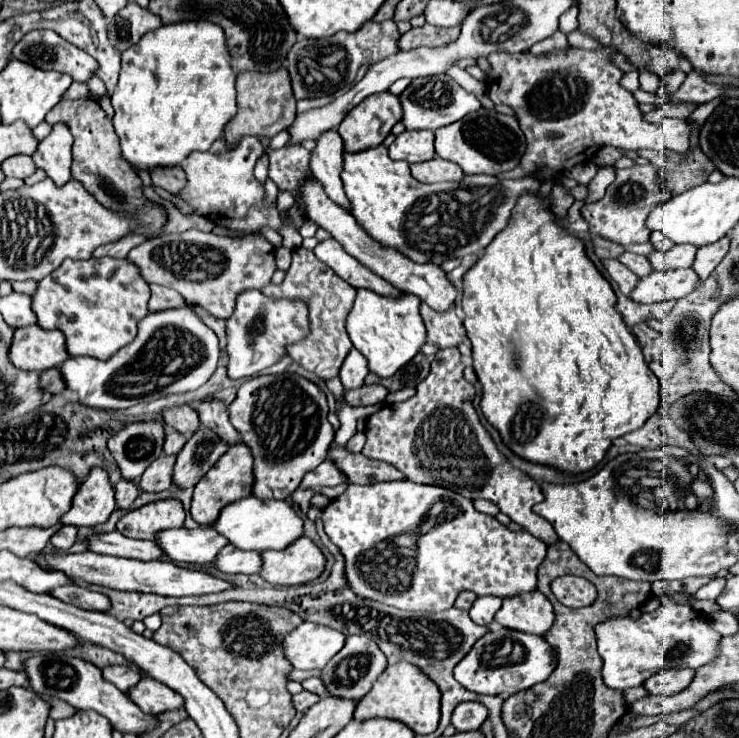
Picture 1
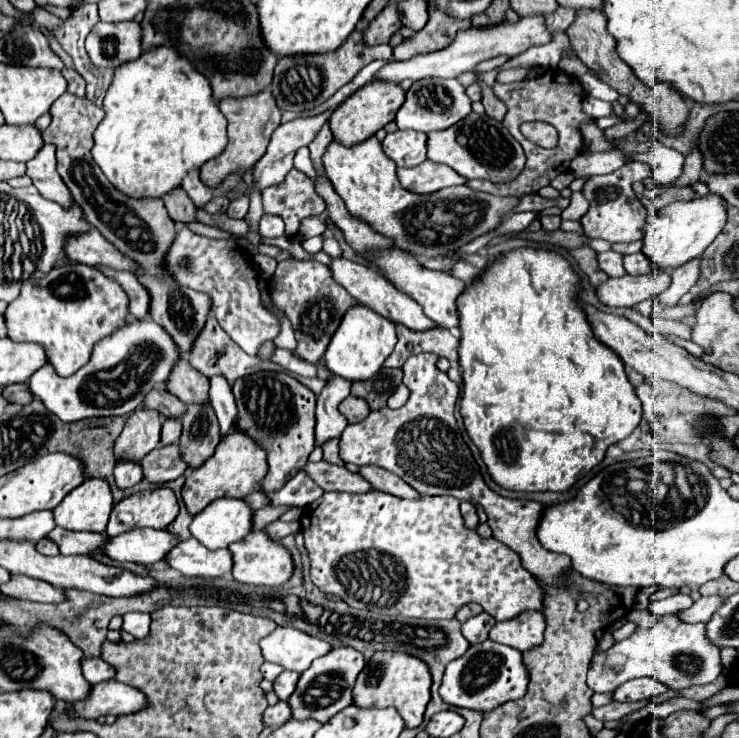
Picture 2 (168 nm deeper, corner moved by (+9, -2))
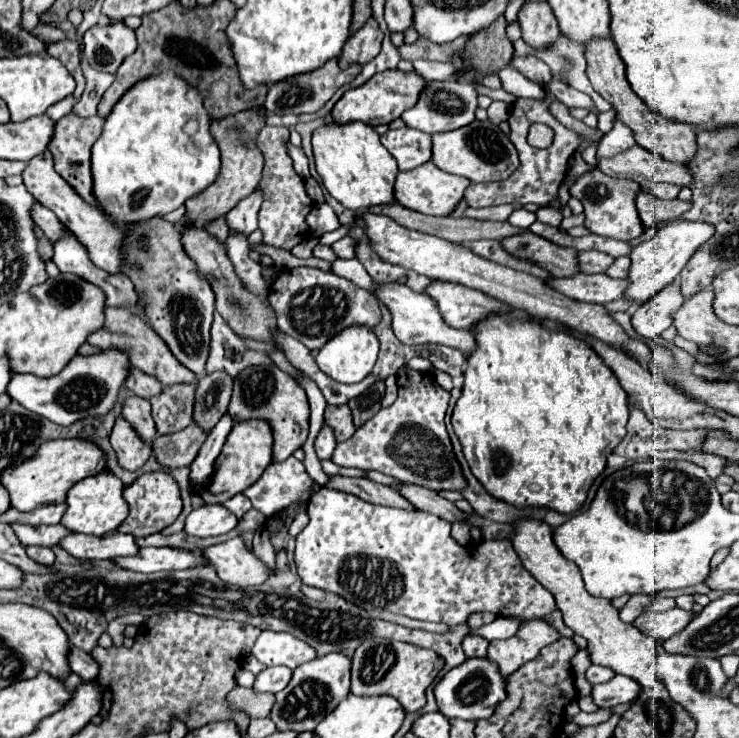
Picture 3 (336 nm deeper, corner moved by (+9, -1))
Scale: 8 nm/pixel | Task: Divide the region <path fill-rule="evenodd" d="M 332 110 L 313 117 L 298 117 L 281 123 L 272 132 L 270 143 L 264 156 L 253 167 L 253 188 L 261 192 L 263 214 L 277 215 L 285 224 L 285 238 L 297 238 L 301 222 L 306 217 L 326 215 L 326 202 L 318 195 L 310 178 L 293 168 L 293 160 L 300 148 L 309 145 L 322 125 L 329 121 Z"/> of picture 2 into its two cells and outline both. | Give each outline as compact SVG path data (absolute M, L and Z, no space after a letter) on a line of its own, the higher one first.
M332 110L325 111L325 113L313 117L303 116L287 121L287 123L281 123L279 127L272 132L270 143L264 156L256 163L256 166L253 167L253 188L262 192L268 187L279 185L279 183L286 178L286 174L293 169L293 160L296 152L312 142L322 125L329 121L330 114L332 114Z
M293 168L286 174L279 185L273 185L261 192L261 199L263 202L263 214L277 215L282 218L285 224L285 238L297 238L299 234L299 227L301 222L306 217L313 217L315 215L326 215L326 202L318 195L310 178L306 177L302 171Z

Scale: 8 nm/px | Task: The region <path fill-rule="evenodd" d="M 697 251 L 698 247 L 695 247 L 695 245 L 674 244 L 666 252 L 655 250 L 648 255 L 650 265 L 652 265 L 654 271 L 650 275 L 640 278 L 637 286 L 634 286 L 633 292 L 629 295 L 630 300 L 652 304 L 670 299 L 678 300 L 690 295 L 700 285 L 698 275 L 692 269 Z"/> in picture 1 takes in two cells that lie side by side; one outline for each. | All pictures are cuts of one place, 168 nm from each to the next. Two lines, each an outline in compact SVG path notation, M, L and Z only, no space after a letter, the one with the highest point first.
M674 244L666 252L655 250L648 255L654 271L692 268L698 247L691 244Z
M692 268L653 271L650 275L640 278L629 298L643 304L678 300L690 295L698 285L700 280Z

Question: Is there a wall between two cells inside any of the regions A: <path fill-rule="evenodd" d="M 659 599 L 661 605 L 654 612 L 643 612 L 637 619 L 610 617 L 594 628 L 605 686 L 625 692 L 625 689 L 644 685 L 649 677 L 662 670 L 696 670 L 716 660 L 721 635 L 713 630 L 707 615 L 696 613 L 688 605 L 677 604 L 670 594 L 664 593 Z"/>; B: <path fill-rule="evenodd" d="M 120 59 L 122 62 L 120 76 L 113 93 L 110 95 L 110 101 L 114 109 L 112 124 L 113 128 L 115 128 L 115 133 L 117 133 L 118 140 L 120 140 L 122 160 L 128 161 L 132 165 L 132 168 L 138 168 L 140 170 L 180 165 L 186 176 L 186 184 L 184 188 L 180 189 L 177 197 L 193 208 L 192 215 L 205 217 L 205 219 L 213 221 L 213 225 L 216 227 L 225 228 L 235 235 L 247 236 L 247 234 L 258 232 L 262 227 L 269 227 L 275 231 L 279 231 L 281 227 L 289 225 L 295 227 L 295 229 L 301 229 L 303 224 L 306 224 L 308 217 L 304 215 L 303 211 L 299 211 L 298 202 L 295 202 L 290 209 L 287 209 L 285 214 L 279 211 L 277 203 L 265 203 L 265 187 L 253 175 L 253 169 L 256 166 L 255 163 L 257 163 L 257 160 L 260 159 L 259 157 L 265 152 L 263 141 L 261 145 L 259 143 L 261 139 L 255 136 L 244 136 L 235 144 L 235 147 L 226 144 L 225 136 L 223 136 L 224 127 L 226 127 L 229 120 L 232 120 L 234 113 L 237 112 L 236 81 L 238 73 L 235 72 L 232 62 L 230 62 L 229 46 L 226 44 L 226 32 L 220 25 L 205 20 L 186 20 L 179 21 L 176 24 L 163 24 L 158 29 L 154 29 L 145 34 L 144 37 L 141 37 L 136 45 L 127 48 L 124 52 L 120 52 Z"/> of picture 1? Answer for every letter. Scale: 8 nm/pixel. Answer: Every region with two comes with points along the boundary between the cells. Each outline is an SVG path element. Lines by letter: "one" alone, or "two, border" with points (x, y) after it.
A: one
B: two, border (222, 135), (206, 150), (193, 150), (180, 164)

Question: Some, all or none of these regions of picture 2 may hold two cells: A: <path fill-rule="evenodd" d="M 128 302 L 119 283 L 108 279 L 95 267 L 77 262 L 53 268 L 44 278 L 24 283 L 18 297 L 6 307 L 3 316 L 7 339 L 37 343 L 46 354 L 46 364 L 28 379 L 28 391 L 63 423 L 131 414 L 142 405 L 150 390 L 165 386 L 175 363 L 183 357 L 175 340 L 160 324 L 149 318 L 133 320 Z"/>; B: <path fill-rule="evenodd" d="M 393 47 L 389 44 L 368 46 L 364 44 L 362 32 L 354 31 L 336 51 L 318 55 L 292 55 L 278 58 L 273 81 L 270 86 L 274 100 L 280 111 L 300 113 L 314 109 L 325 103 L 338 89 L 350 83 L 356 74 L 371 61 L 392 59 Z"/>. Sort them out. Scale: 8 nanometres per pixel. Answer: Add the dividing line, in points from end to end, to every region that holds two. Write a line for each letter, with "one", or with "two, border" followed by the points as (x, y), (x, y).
A: two, border (132, 319), (104, 336), (91, 349), (87, 360), (67, 376), (58, 374), (46, 363)
B: one

